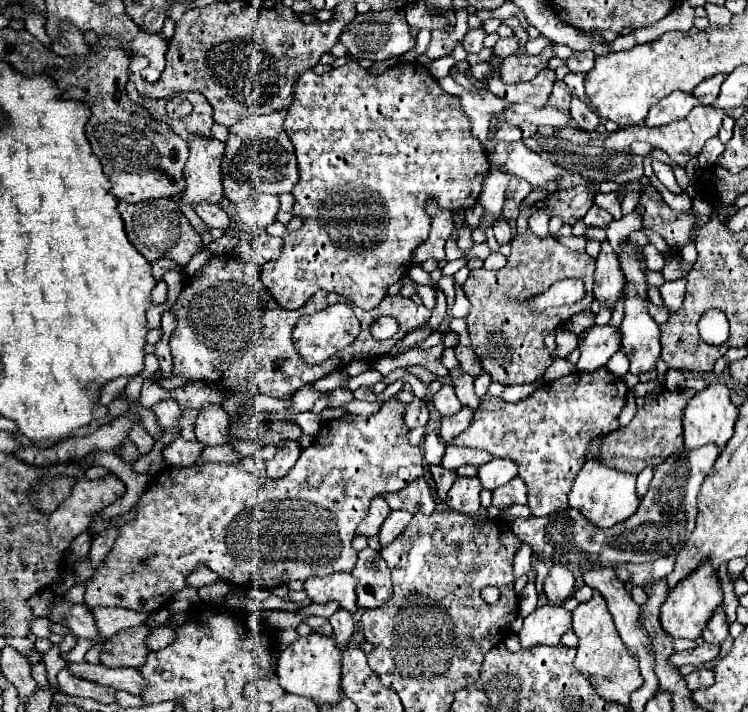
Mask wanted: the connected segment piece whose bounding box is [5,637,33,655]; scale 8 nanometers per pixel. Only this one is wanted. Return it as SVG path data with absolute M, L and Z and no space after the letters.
M13 637L13 639L5 639L5 641L7 641L7 645L9 645L9 647L17 649L17 651L19 651L19 653L23 653L23 655L27 655L27 653L29 653L29 649L33 647L33 643L31 643L27 637L23 637L23 639Z

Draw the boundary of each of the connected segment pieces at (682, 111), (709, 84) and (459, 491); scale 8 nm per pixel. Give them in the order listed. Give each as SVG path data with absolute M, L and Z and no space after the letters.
M675 91L673 95L661 99L661 103L653 105L649 109L649 117L645 119L645 127L661 127L665 123L677 121L677 119L685 119L685 115L699 105L699 101L693 95Z
M725 75L709 77L703 83L699 83L699 87L693 91L693 95L697 95L697 99L701 99L701 105L711 105L717 99L723 81L725 81Z
M457 477L447 495L447 505L459 513L475 515L481 509L479 491L481 483L477 477Z

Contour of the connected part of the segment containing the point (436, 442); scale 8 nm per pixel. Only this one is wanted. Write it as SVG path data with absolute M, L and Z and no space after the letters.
M427 431L425 441L423 441L425 461L429 465L439 465L441 457L443 457L443 451L445 451L445 443L439 439L439 435L435 431Z

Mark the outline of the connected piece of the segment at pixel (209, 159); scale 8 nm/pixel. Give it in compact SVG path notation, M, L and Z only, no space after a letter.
M195 137L189 141L189 161L183 169L187 189L181 195L183 203L219 203L223 199L221 159L225 145L217 139Z

